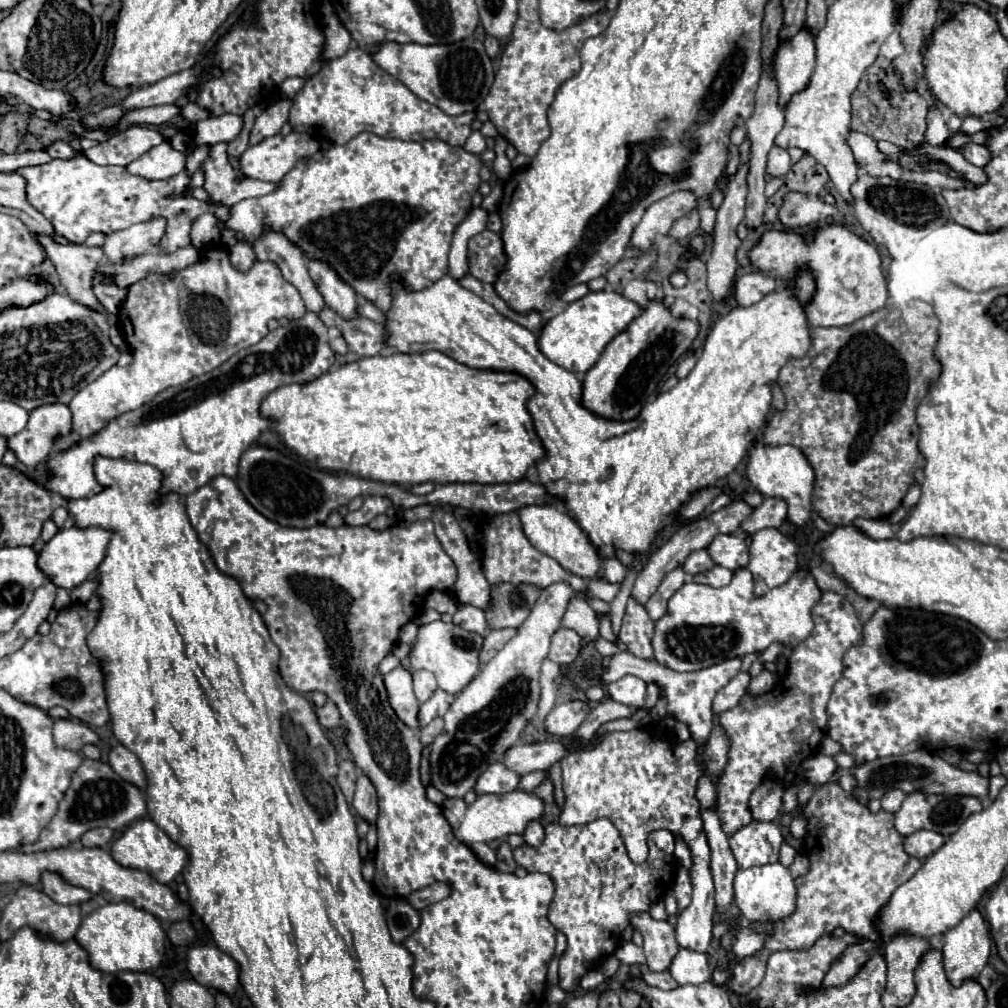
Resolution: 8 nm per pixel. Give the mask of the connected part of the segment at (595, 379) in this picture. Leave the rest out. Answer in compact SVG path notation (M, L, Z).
M650 301L638 319L630 323L626 331L616 335L600 355L598 363L586 373L582 383L582 405L598 417L610 421L632 421L640 415L640 409L656 395L658 383L664 379L666 371L690 349L694 337L698 335L698 323L692 319L674 319L670 309L662 301Z

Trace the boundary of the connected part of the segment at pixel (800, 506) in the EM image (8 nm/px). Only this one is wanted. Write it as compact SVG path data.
M756 443L750 451L748 461L748 479L764 497L780 497L788 503L786 521L798 527L808 525L812 513L812 487L814 487L814 471L804 457L804 453L794 445L770 447Z

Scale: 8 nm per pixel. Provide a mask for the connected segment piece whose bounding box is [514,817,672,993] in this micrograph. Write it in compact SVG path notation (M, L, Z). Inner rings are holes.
M602 817L574 827L548 823L544 831L546 837L542 845L530 847L524 843L514 849L514 861L526 871L546 873L554 881L556 891L548 907L548 921L568 939L568 947L560 955L558 987L572 993L578 989L586 971L598 967L604 959L614 955L622 943L622 931L628 927L630 915L648 911L650 905L664 895L664 871L668 869L668 861L652 859L672 859L672 841L666 841L666 835L670 835L668 831L654 831L648 861L636 865L630 861L624 841L610 819Z

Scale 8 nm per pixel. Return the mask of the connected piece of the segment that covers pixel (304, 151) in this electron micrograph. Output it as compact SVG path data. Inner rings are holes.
M292 131L288 135L272 135L258 145L250 145L240 155L240 175L278 183L302 157L314 155L320 149L308 133Z

